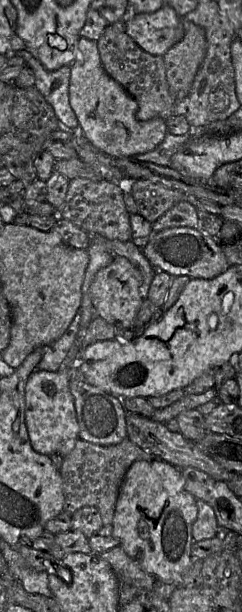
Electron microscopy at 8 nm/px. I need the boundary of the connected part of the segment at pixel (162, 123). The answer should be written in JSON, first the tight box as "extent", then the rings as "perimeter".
{"extent":[69,36,168,158],"perimeter":[[[82,36],[78,40],[77,56],[70,65],[69,102],[84,136],[95,147],[112,157],[135,158],[139,154],[152,151],[164,141],[168,133],[167,121],[162,118],[148,121],[141,121],[137,118],[136,100],[105,72],[97,42]]]}

